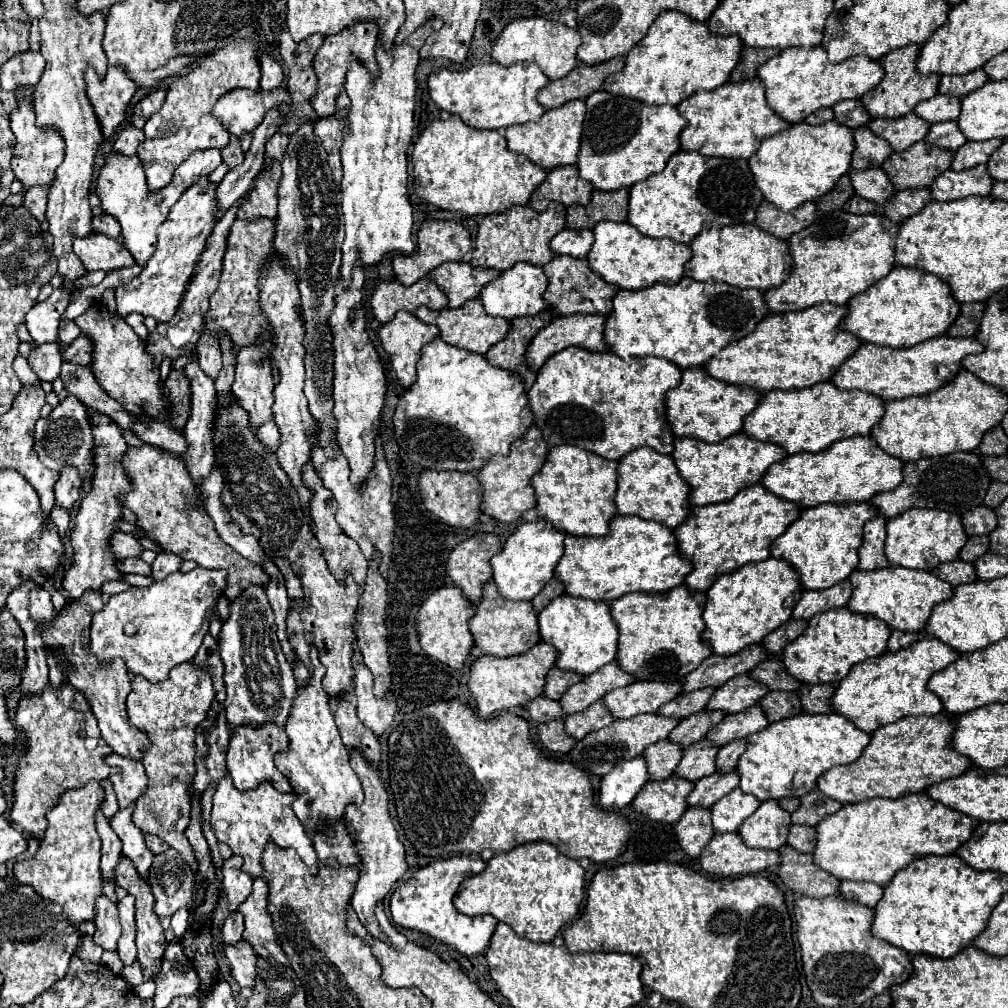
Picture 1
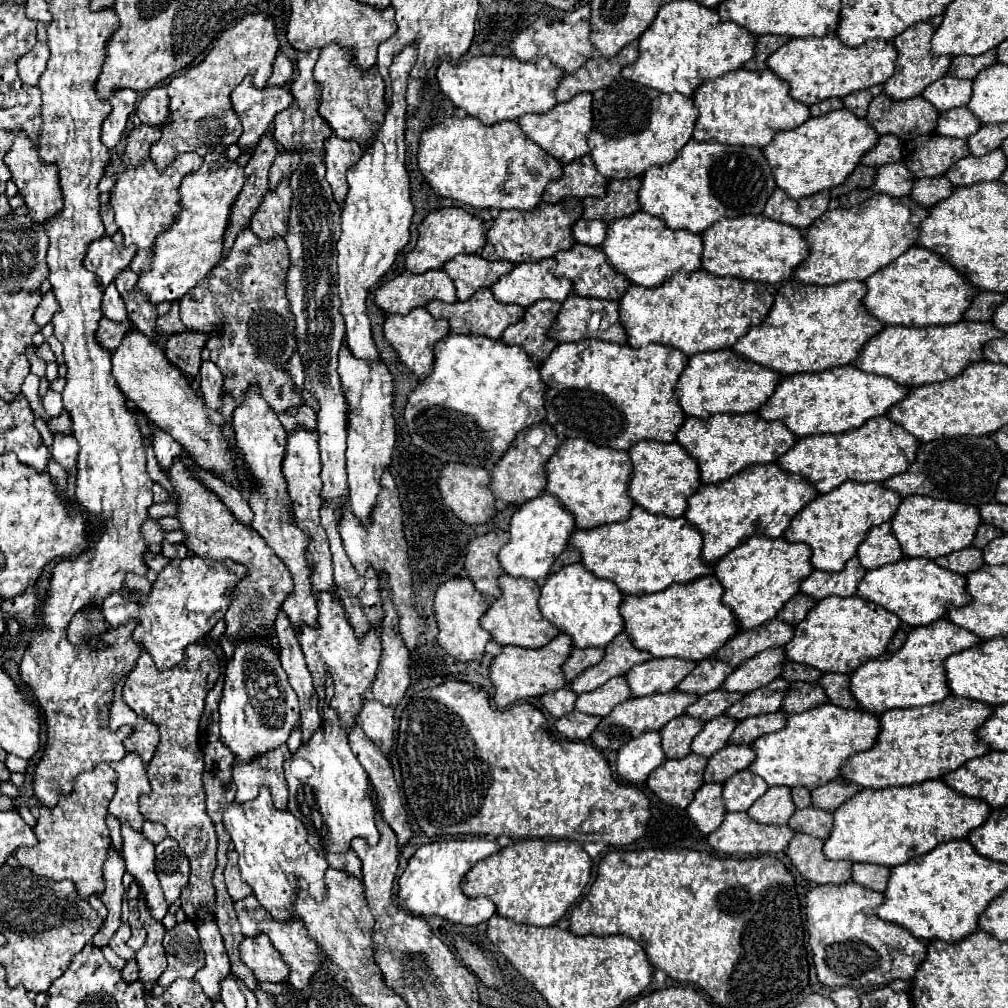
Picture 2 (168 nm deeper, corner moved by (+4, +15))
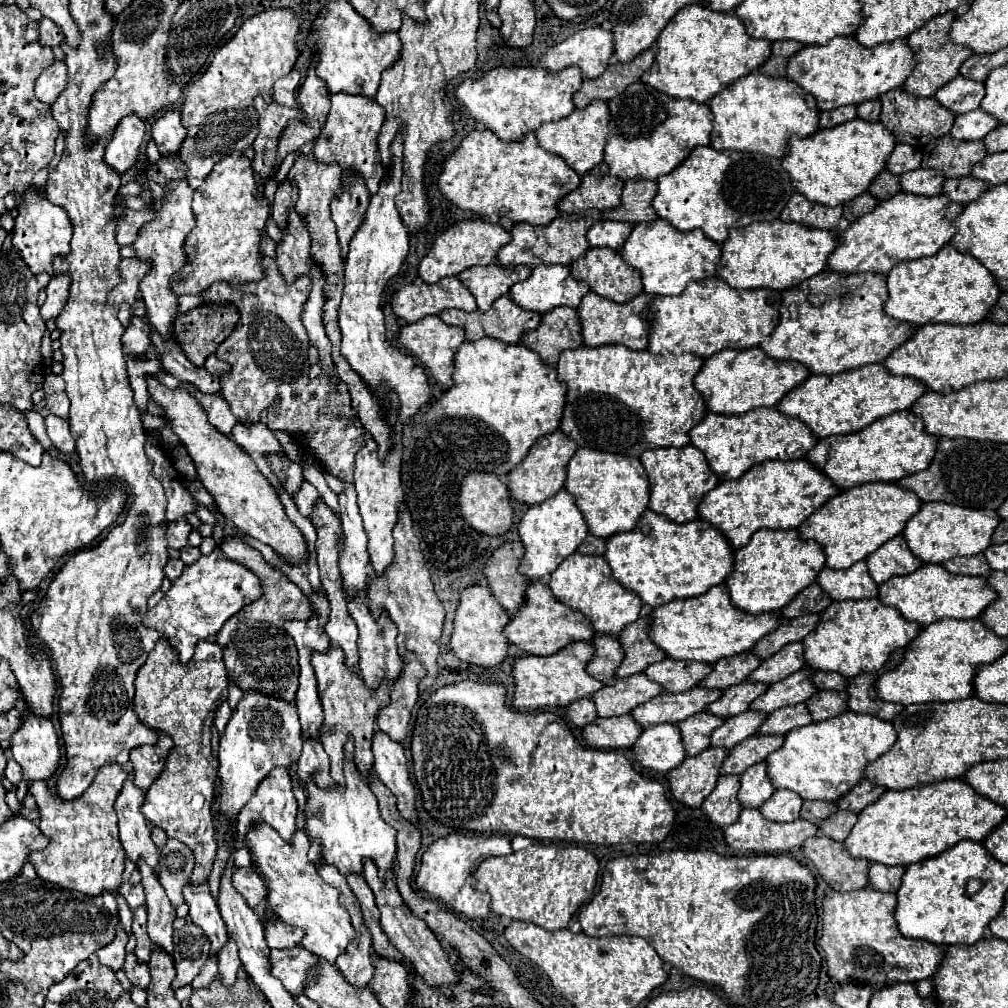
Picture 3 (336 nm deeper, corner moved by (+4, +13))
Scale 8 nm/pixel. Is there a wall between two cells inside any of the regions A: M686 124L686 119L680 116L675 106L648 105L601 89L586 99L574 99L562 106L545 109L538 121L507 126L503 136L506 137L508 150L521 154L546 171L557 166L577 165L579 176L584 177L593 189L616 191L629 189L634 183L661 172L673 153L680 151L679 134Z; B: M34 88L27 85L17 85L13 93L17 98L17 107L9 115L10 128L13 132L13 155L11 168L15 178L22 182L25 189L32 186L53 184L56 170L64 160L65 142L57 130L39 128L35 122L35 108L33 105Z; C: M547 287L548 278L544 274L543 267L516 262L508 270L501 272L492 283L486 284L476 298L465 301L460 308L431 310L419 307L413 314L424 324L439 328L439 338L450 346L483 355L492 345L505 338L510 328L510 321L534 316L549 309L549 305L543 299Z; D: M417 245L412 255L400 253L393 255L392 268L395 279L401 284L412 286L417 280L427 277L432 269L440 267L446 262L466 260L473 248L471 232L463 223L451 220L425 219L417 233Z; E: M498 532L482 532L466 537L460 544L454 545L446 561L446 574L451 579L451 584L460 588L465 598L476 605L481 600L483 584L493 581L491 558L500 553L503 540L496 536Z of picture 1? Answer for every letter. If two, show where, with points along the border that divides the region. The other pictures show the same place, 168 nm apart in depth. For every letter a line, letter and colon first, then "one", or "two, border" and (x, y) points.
A: two, border (585, 99), (585, 113), (581, 127), (579, 148), (576, 154), (577, 164)
B: one
C: two, border (477, 296), (488, 314), (504, 317), (509, 321)
D: one
E: one

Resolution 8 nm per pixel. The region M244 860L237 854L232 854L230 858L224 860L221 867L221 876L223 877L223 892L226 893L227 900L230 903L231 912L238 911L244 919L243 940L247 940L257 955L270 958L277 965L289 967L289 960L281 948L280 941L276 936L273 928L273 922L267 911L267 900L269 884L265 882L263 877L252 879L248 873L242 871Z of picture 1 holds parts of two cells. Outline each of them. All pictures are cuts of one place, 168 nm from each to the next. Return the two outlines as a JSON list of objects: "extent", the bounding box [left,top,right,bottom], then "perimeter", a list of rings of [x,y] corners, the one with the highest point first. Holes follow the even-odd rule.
[{"extent":[221,854,253,912],"perimeter":[[[232,854],[230,858],[224,860],[221,867],[223,877],[223,892],[226,893],[230,903],[231,912],[237,911],[240,903],[248,899],[252,892],[253,879],[248,873],[242,871],[244,860],[237,854]]]},{"extent":[237,877,289,967],"perimeter":[[[263,877],[253,879],[252,892],[237,909],[244,919],[243,940],[247,940],[257,955],[270,958],[277,965],[289,967],[267,911],[269,884]]]}]

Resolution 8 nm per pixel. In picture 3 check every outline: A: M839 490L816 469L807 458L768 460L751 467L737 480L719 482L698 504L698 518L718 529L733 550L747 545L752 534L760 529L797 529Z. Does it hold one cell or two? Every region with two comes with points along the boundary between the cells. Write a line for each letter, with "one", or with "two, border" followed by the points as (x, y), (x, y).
A: one

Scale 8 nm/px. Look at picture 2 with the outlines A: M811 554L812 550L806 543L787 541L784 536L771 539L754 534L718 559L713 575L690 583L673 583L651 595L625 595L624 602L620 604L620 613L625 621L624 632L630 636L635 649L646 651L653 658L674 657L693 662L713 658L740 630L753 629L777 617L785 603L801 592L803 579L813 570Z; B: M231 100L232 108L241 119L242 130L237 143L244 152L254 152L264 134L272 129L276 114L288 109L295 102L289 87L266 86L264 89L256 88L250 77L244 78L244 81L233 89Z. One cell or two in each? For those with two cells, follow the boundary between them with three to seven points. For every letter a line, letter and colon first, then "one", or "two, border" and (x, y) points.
A: two, border (715, 574), (722, 588), (720, 600), (731, 610), (741, 629)
B: one

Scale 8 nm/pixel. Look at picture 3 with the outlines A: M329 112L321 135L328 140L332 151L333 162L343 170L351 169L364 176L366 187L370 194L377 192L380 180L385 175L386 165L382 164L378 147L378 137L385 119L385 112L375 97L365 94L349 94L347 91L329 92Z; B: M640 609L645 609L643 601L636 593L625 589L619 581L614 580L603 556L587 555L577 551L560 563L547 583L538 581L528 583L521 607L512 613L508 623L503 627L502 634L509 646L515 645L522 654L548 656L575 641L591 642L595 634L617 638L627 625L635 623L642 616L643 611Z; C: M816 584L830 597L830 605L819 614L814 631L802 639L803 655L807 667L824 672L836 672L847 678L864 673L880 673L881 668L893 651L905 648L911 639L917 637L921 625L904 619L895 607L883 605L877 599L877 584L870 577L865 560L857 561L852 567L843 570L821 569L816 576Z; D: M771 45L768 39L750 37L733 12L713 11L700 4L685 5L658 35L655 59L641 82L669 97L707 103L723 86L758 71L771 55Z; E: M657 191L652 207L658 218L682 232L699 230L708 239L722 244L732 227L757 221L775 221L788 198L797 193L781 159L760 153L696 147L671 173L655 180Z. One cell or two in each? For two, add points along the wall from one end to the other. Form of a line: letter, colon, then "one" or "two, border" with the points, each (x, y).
A: one
B: two, border (546, 583), (549, 591), (560, 602), (579, 611), (588, 619), (588, 624), (595, 633)
C: two, border (876, 598), (845, 599), (831, 602)
D: one
E: one

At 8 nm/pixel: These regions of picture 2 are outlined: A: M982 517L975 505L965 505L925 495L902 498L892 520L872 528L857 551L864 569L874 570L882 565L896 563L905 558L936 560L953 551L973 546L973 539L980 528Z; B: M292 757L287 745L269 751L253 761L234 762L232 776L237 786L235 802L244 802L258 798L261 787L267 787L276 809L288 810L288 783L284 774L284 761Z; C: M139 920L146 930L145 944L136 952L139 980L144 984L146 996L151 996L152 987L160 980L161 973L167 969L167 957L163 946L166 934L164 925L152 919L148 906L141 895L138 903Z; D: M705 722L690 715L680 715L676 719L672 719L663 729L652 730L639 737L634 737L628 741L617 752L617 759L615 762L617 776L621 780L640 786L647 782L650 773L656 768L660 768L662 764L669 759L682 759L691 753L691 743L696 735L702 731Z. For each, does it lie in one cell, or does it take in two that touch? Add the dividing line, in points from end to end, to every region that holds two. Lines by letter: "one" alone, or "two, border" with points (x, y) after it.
A: two, border (889, 522), (891, 531), (905, 557)
B: one
C: one
D: two, border (659, 730), (661, 747), (667, 759)

